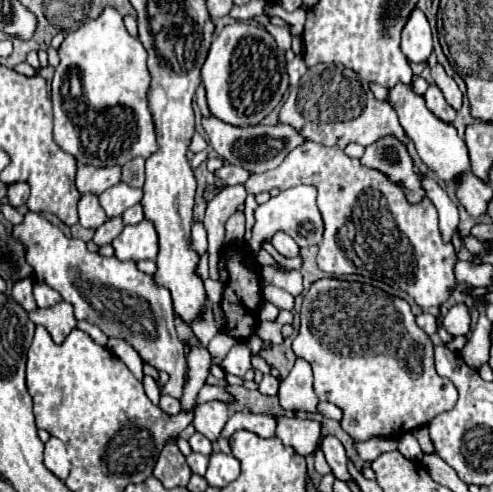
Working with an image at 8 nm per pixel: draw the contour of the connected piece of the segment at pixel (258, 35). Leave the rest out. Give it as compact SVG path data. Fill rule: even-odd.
M251 23L227 25L217 39L213 39L201 67L201 79L211 113L237 127L259 125L279 105L289 87L285 53L279 51L275 39L263 27Z

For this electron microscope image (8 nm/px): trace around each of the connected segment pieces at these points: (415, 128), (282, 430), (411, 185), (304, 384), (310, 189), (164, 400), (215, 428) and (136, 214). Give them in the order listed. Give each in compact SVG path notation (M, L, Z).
M397 85L395 89L389 89L389 103L399 115L399 123L403 125L407 137L415 143L417 153L421 161L447 185L455 187L463 173L471 171L471 161L469 161L469 151L463 141L463 137L457 135L457 129L453 125L447 125L439 121L425 105L423 97L417 97L413 93L411 85Z
M279 415L277 419L277 433L275 437L293 447L299 455L307 457L315 453L315 469L321 475L331 473L331 467L327 465L323 451L321 451L321 423L313 419L299 419L299 417L285 417Z
M383 137L375 145L369 145L365 149L365 155L361 157L361 163L387 173L387 177L391 177L393 181L403 181L407 197L411 197L411 201L419 201L419 197L425 197L425 191L419 183L419 171L415 169L407 147L395 141L395 137Z
M297 359L289 375L281 381L279 401L283 409L291 411L317 411L317 397L313 391L311 365L305 359Z
M299 185L281 191L277 197L271 197L267 203L259 205L255 211L255 227L253 227L253 237L247 241L247 249L257 255L261 249L263 239L271 239L277 231L285 231L291 235L299 247L309 247L309 245L319 245L323 237L323 219L319 213L319 207L315 203L317 189L313 185Z
M161 397L159 409L161 409L163 413L167 413L167 415L177 415L177 413L181 411L181 405L179 405L179 401L175 401L173 397Z
M209 401L209 403L203 403L195 409L193 425L209 441L217 441L221 437L221 431L225 427L227 419L229 419L227 405L219 403L219 401Z
M133 205L131 209L127 209L123 213L123 223L125 225L135 225L139 221L143 221L143 207L141 205Z

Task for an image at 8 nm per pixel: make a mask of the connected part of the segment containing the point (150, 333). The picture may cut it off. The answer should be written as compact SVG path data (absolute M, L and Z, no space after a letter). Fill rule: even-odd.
M27 213L25 221L13 229L15 237L27 247L27 263L35 269L35 281L47 283L73 305L77 321L97 325L107 337L127 341L139 357L155 369L163 369L169 381L161 387L161 395L181 399L187 375L187 359L183 343L177 337L173 319L173 299L169 289L155 283L151 275L137 269L133 261L119 261L117 257L101 257L91 253L81 239L69 239L39 213Z

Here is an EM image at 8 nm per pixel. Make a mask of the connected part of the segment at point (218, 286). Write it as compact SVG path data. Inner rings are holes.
M207 279L205 281L205 295L207 295L207 301L209 303L219 303L221 301L221 295L223 295L223 283L213 281L213 279Z

